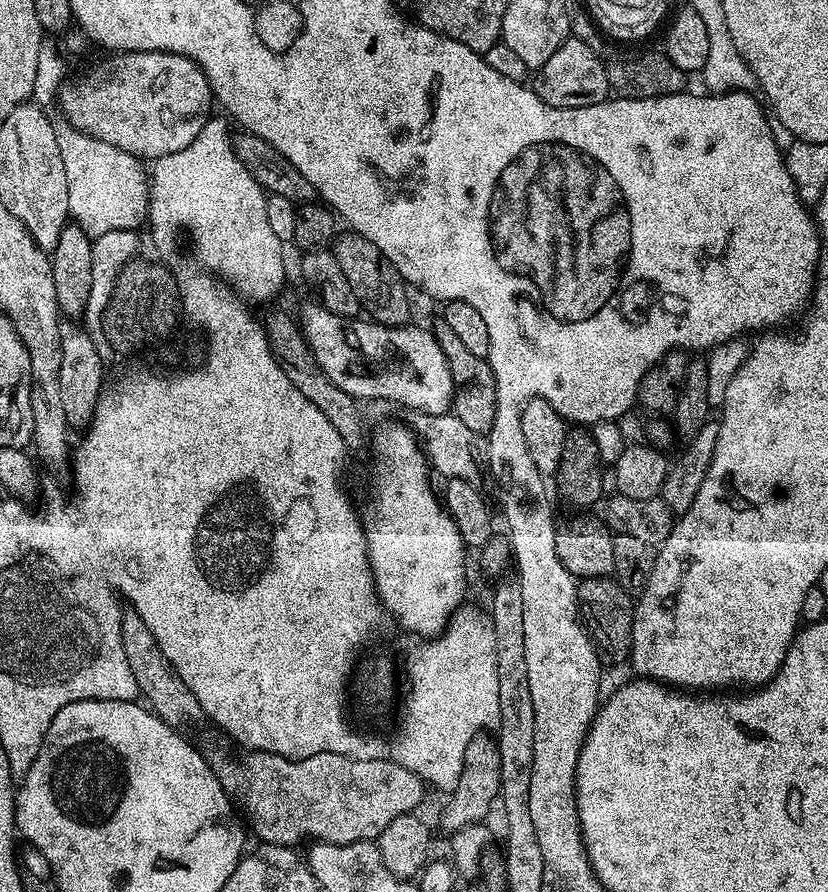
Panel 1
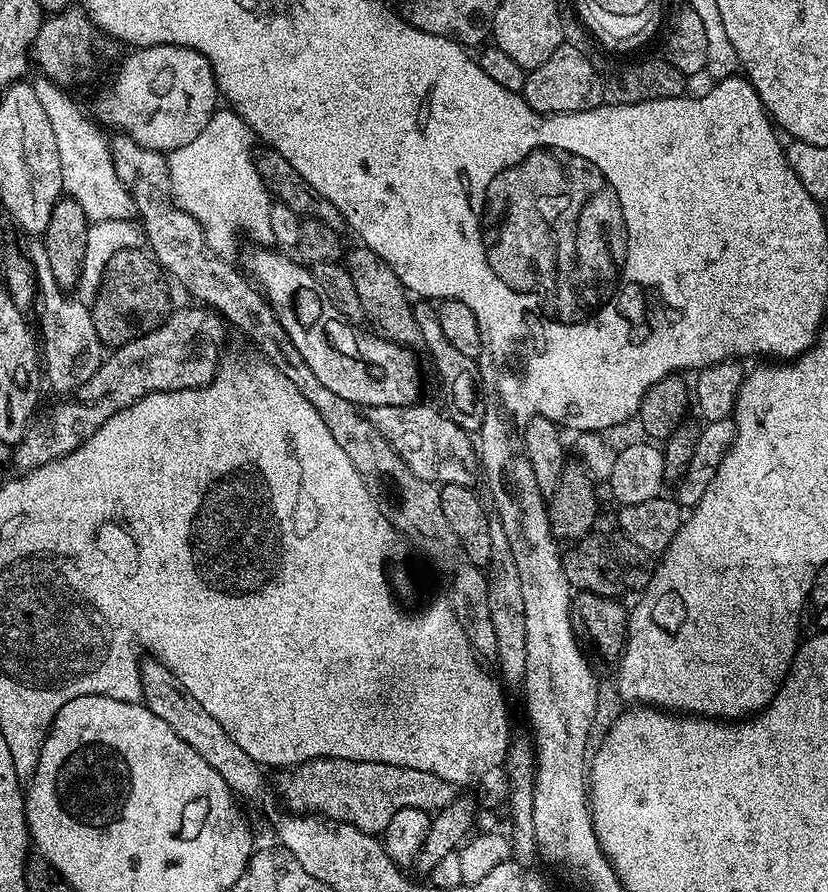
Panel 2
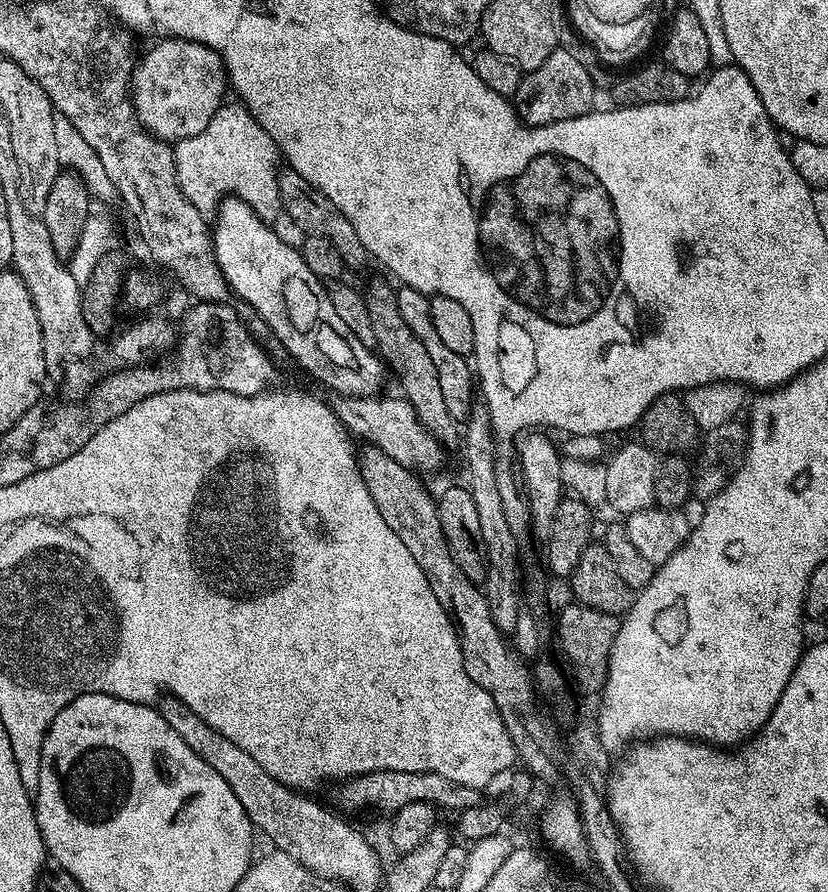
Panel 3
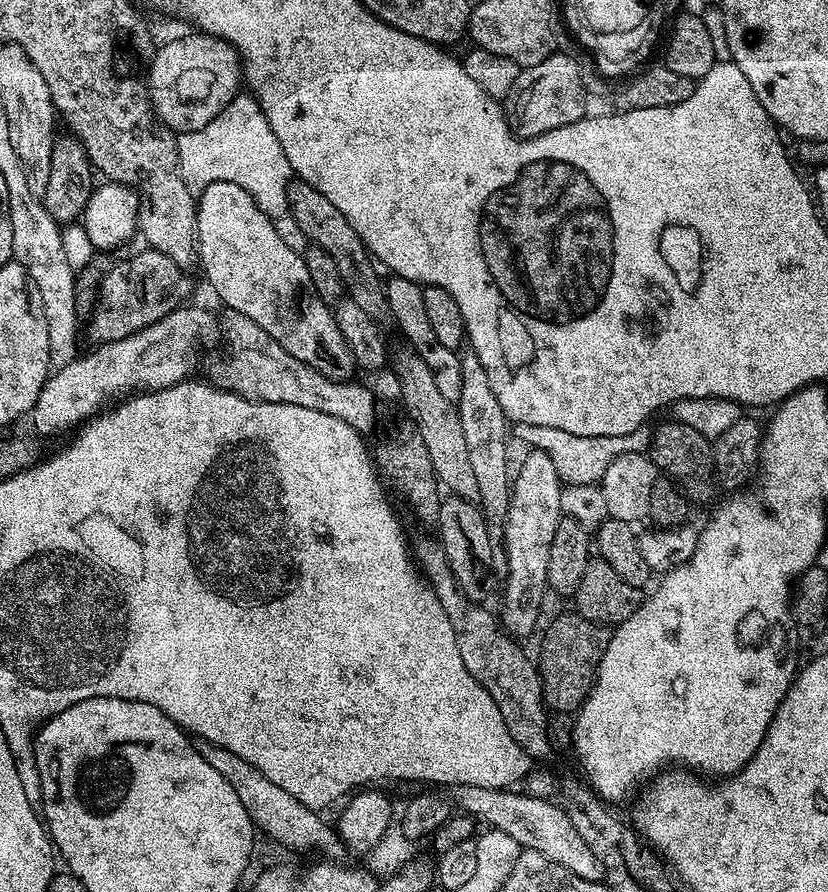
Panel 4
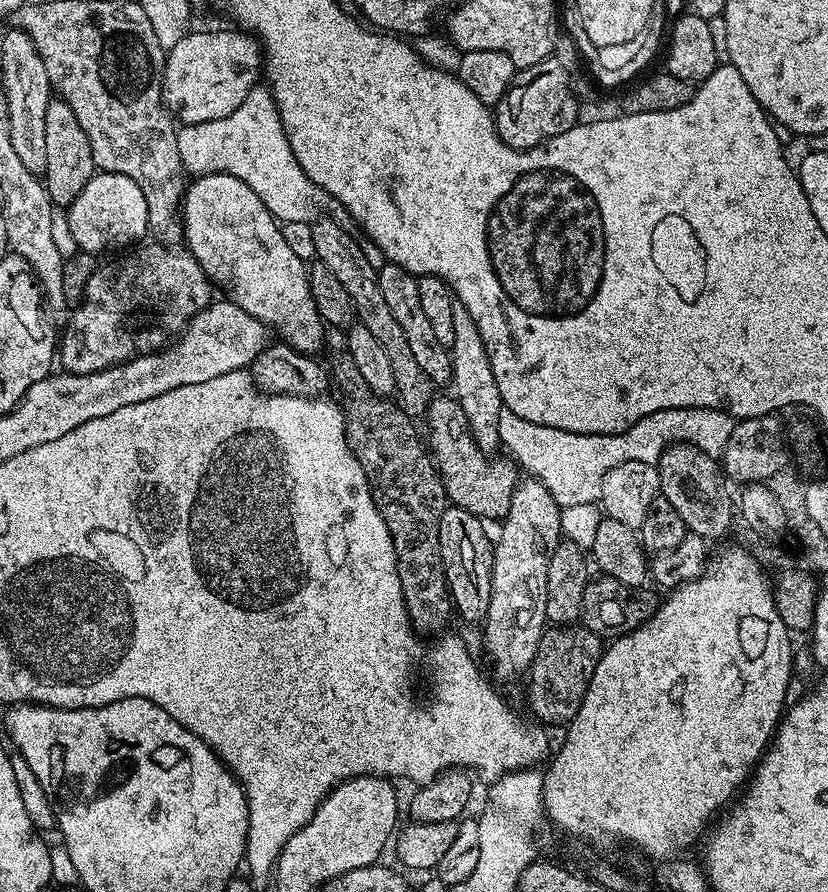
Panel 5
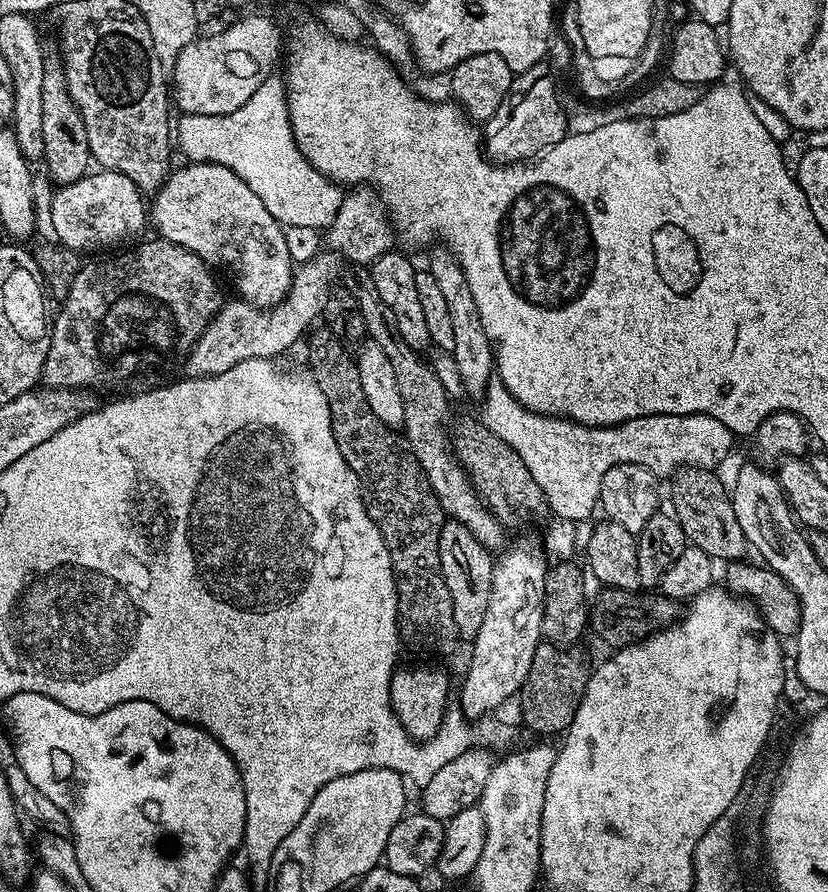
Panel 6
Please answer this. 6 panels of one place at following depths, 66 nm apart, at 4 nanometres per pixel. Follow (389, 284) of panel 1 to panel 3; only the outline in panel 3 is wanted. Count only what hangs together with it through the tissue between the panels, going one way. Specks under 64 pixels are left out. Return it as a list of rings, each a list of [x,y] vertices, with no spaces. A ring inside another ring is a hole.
[[[376,280],[369,286],[368,292],[363,293],[366,310],[370,314],[370,322],[374,326],[374,348],[381,360],[394,375],[400,379],[400,388],[403,399],[414,406],[416,417],[432,431],[437,440],[449,442],[457,439],[458,424],[452,419],[450,410],[446,410],[446,402],[442,402],[442,390],[438,386],[438,373],[434,371],[434,362],[430,354],[426,354],[426,346],[418,342],[418,334],[402,320],[398,312],[396,288],[388,285],[384,280]]]

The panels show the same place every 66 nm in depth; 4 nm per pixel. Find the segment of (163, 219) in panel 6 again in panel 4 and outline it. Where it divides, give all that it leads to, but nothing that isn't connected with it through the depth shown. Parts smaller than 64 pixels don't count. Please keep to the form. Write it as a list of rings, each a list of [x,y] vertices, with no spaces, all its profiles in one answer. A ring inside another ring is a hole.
[[[214,182],[199,193],[196,254],[198,268],[204,271],[225,309],[258,322],[282,350],[294,354],[298,362],[314,366],[326,378],[345,382],[353,379],[356,360],[342,338],[342,330],[338,330],[333,309],[318,298],[303,255],[282,242],[275,219],[266,215],[242,186]]]

